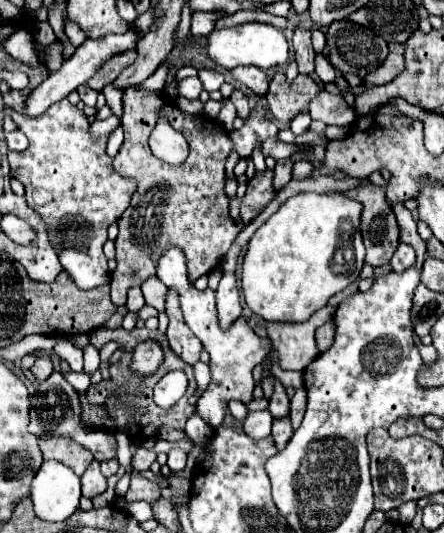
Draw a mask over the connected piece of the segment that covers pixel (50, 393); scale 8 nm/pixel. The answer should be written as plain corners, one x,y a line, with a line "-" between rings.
54,371
46,381
42,381
38,385
38,391
30,397
30,425
28,431
34,433
36,437
46,437
46,439
74,439
78,445
86,447
88,451
92,451
96,461
108,461
112,457
116,457
116,439
112,433
108,431
90,431
82,419
82,407
80,407
80,397
78,391
66,383
66,379
62,377
60,371

